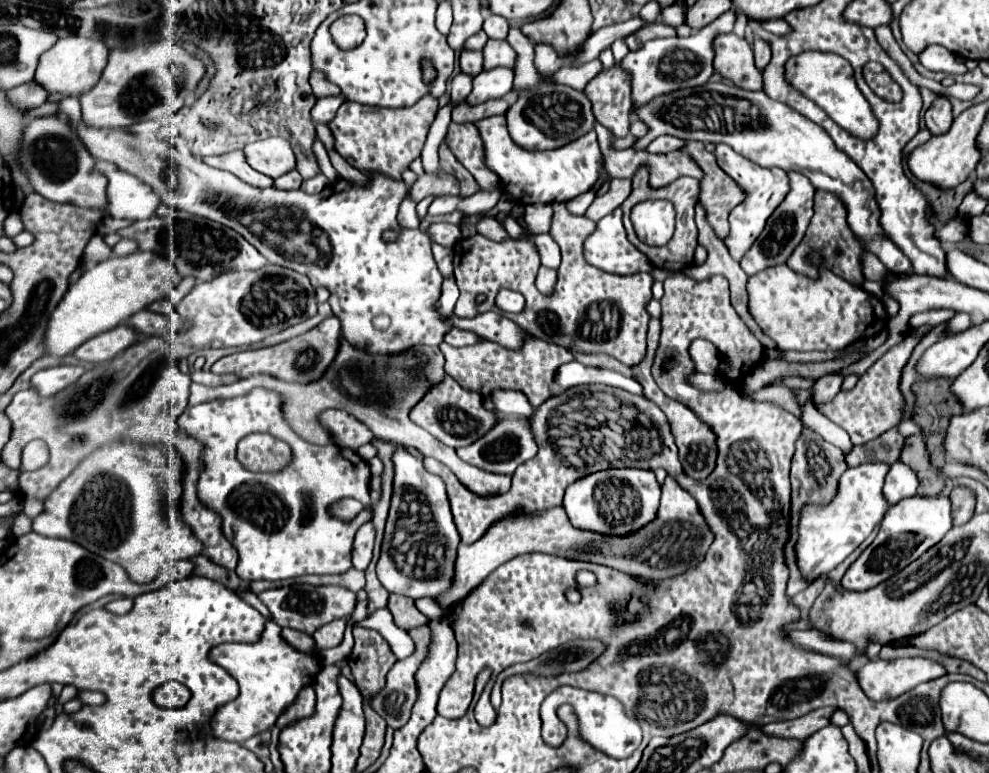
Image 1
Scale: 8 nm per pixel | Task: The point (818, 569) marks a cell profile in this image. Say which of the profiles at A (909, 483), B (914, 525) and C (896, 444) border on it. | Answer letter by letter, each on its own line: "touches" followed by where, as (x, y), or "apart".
A: touches (883, 486)
B: touches (883, 516)
C: touches (870, 462)

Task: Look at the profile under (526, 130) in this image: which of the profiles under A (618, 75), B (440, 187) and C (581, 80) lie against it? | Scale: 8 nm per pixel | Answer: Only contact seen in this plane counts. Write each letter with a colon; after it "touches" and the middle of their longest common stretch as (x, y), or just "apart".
A: touches (591, 104)
B: apart
C: touches (565, 84)

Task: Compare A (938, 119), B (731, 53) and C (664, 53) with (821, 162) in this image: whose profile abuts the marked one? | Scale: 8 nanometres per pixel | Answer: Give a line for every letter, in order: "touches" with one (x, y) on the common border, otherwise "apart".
A: apart
B: touches (742, 87)
C: touches (671, 91)

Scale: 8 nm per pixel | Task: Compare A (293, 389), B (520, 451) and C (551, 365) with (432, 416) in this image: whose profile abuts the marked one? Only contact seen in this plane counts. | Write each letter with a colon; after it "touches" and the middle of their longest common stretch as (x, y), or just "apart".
A: touches (424, 428)
B: touches (479, 436)
C: touches (463, 386)

